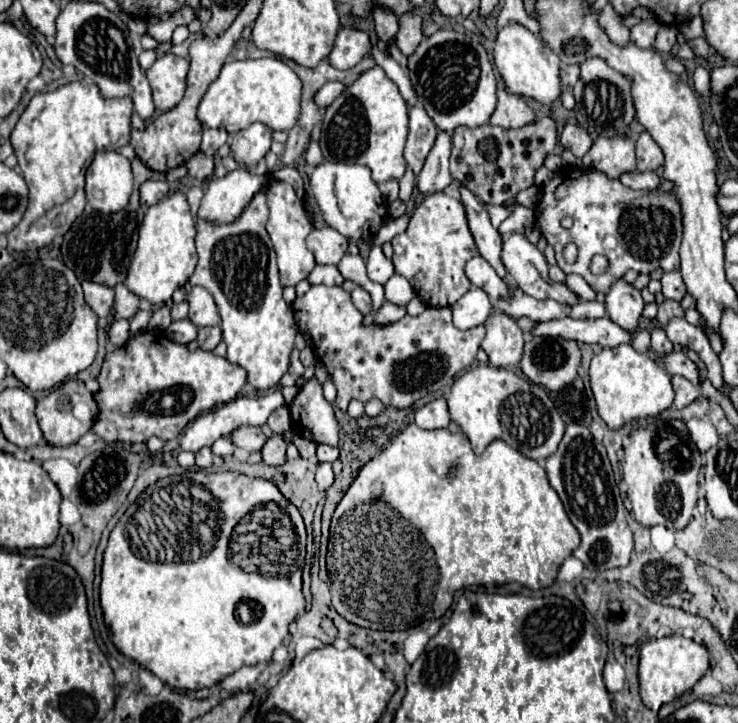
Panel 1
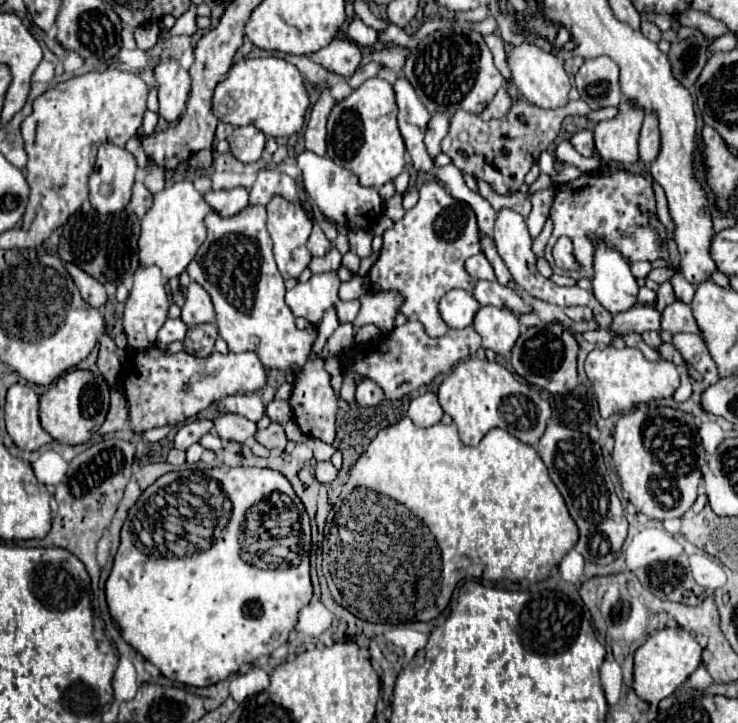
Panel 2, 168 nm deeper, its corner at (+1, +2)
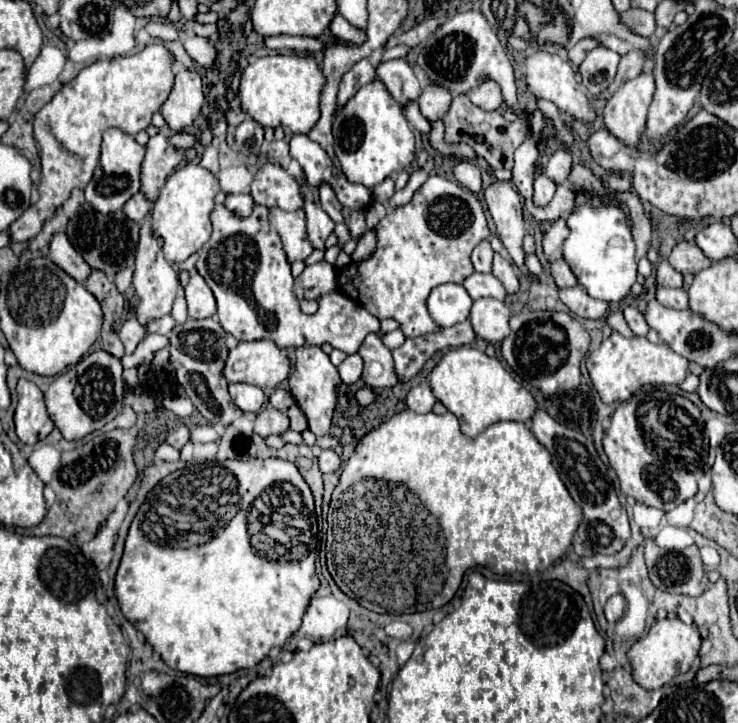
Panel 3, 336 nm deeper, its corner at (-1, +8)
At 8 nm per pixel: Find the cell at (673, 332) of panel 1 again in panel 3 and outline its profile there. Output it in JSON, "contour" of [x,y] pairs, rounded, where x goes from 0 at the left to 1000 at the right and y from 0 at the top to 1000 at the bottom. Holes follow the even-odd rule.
{"contour":[[[889,396],[889,415],[908,426],[932,426],[932,407],[924,398]]]}

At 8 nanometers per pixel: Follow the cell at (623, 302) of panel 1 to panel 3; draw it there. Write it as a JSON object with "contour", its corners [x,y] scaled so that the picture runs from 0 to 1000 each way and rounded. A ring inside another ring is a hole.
{"contour":[[[786,268],[783,274],[786,277],[780,277],[775,293],[767,299],[772,324],[762,337],[764,360],[802,412],[840,418],[862,390],[862,343],[854,321],[854,304],[837,279],[794,268]]]}

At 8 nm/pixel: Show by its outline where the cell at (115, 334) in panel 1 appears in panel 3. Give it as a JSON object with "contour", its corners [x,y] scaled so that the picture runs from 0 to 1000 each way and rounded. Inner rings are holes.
{"contour":[[[171,443],[165,456],[160,459],[160,465],[163,465],[165,476],[168,476],[171,490],[179,490],[184,484],[187,473],[198,465],[198,459],[195,459],[195,454],[192,454],[192,448],[187,443]]]}

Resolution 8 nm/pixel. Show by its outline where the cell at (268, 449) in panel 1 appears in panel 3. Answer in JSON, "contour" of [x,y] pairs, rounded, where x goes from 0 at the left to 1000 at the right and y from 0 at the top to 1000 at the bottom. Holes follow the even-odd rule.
{"contour":[[[358,564],[344,581],[344,598],[355,606],[366,600],[385,600],[390,595],[390,575],[374,564]]]}

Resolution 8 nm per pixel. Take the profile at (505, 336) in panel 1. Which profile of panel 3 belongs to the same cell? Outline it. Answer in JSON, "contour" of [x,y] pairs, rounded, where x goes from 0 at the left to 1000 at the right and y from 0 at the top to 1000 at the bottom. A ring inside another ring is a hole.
{"contour":[[[648,412],[637,429],[637,445],[642,459],[659,473],[675,476],[688,465],[691,426],[669,412]]]}

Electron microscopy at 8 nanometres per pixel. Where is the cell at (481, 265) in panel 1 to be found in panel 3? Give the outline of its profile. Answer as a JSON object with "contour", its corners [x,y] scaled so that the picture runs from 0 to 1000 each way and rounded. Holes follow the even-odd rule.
{"contour":[[[661,332],[650,335],[640,349],[642,373],[645,376],[664,376],[667,373],[667,354],[669,354],[669,346],[667,346],[664,335]]]}

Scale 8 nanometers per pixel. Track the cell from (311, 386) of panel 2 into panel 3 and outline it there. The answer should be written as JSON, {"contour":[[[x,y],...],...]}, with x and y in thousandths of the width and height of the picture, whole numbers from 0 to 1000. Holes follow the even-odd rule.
{"contour":[[[407,479],[407,481],[401,481],[401,503],[398,503],[398,515],[390,528],[393,528],[393,542],[401,553],[401,559],[415,573],[417,592],[431,603],[444,600],[447,586],[450,586],[453,562],[455,562],[458,534],[463,531],[463,526],[458,520],[458,509],[434,484],[434,479]]]}

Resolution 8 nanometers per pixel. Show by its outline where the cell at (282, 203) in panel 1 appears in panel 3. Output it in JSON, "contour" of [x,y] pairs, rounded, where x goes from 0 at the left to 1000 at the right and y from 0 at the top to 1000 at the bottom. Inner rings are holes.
{"contour":[[[369,288],[363,307],[382,329],[390,362],[412,360],[423,351],[425,343],[415,326],[415,299],[412,299],[409,288],[398,290],[398,293],[385,293],[379,288]]]}

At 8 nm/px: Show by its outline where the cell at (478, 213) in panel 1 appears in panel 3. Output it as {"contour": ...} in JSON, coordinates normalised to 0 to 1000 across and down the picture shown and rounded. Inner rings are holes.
{"contour":[[[678,351],[669,354],[667,379],[680,390],[683,401],[688,407],[699,407],[702,404],[702,379],[699,379],[699,371],[683,354],[678,354]]]}

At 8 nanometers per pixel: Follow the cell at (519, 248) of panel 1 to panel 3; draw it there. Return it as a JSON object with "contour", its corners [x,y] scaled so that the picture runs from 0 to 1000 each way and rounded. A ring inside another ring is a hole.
{"contour":[[[672,249],[656,260],[656,274],[659,274],[661,293],[667,296],[667,304],[672,310],[672,318],[683,343],[688,346],[696,365],[710,376],[710,382],[721,387],[724,382],[710,368],[707,329],[713,326],[713,318],[710,318],[707,279],[705,279],[702,266],[691,257],[691,252]]]}

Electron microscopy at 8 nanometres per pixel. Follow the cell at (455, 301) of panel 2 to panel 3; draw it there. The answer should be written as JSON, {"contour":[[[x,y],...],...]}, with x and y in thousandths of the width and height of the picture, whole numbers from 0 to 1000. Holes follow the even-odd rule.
{"contour":[[[596,393],[583,404],[577,423],[583,440],[593,451],[607,454],[634,440],[640,426],[640,412],[623,393]]]}

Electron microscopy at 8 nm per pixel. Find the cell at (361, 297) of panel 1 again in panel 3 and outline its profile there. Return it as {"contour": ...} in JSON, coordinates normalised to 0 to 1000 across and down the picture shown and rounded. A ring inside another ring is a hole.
{"contour":[[[347,282],[341,299],[328,304],[328,302],[317,299],[312,290],[306,290],[304,285],[293,285],[290,293],[287,293],[287,313],[290,313],[287,329],[268,349],[266,373],[271,376],[271,382],[282,390],[282,396],[290,404],[290,412],[295,418],[295,440],[298,440],[301,454],[309,462],[314,462],[320,470],[366,467],[379,481],[393,481],[393,479],[404,481],[404,479],[412,479],[412,476],[434,479],[434,476],[444,473],[444,476],[450,476],[453,481],[458,481],[469,490],[482,490],[488,476],[493,473],[493,467],[501,459],[512,459],[515,443],[509,443],[509,437],[504,437],[499,429],[482,426],[477,420],[477,415],[472,415],[472,409],[466,409],[458,401],[442,407],[442,412],[434,412],[434,426],[431,426],[428,434],[417,437],[407,429],[407,418],[404,418],[404,412],[396,401],[398,382],[393,376],[388,349],[382,343],[379,326],[363,310],[363,288]]]}

